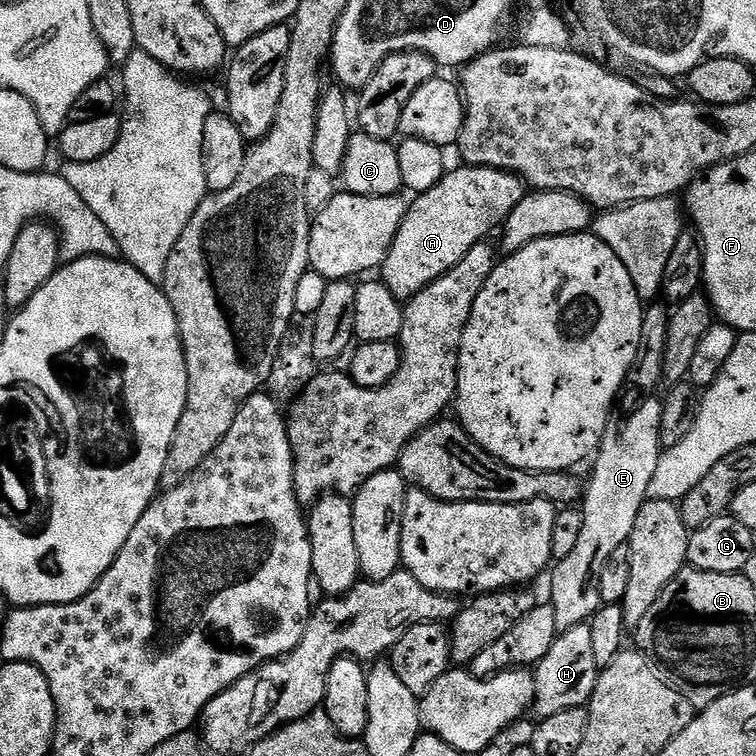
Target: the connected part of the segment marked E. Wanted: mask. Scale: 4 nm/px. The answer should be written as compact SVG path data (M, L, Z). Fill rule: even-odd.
M644 400L629 416L624 416L621 420L613 419L604 431L600 447L594 456L596 465L593 466L592 477L588 480L589 488L587 484L582 492L582 535L578 537L574 551L568 557L555 561L551 569L550 603L557 629L586 624L602 607L598 594L598 578L610 554L627 545L634 530L634 518L638 518L638 510L642 510L644 501L648 499L650 478L654 478L654 469L658 467L658 458L662 451L661 422L661 401Z

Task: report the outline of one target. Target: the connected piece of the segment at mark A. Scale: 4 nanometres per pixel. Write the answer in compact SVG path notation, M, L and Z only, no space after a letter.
M459 167L445 171L438 186L419 193L409 203L406 218L402 218L402 226L398 226L398 234L378 269L379 279L402 302L412 300L430 282L458 266L475 244L485 243L492 228L499 229L526 194L524 181L513 172Z

